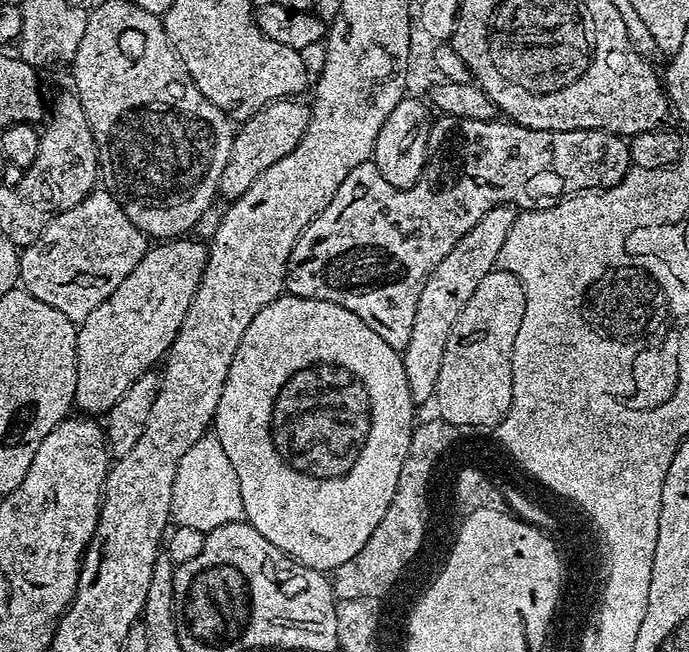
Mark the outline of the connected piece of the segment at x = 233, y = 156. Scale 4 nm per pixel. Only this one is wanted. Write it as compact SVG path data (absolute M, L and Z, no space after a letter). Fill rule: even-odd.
M300 98L276 100L239 125L238 131L232 137L230 158L226 158L226 170L222 170L220 179L219 195L225 196L225 201L231 202L246 194L246 190L254 186L254 178L258 178L262 170L270 170L274 162L286 158L286 154L290 154L290 150L294 150L294 146L302 142L310 111L309 105L302 101Z

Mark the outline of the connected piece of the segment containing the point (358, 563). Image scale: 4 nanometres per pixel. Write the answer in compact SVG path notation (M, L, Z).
M433 416L422 423L419 421L413 427L410 447L405 461L402 462L398 485L395 487L396 498L390 512L383 515L382 521L375 527L374 533L355 559L333 569L332 591L339 601L363 596L382 596L398 576L400 568L416 552L424 532L426 516L432 511L430 484L433 476L436 475L436 468L430 465L430 462L437 467L443 459L443 454L453 449L453 445L448 442L448 436L450 436L450 430L454 428L452 423L446 422L439 416Z

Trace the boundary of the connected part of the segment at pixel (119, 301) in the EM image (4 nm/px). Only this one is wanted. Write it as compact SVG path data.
M173 238L149 247L142 262L138 262L138 266L134 266L130 274L126 274L122 286L118 286L118 290L114 290L114 294L110 294L110 298L106 298L102 306L90 310L85 320L79 321L76 330L78 382L75 407L85 417L103 417L116 405L118 398L122 398L122 394L126 394L126 390L130 390L130 386L138 382L138 378L153 371L167 357L168 348L186 318L186 310L190 310L190 302L198 290L198 282L208 261L207 247L188 239L192 238Z

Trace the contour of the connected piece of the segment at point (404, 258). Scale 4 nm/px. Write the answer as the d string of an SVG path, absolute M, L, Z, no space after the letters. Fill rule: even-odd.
M441 115L439 119L440 121L437 124L435 121L434 124L434 147L431 149L428 164L424 168L424 173L420 175L419 182L412 188L395 188L390 186L390 182L386 182L386 178L382 178L375 163L369 162L354 166L354 170L350 170L350 174L346 174L346 182L342 182L342 186L338 186L338 194L334 194L334 198L330 198L330 206L326 206L326 210L322 210L322 214L318 214L318 218L314 218L314 222L310 222L310 226L304 228L304 233L300 235L290 254L288 272L284 276L287 295L334 302L338 306L358 314L358 318L362 318L362 322L366 322L366 326L370 326L370 330L374 330L374 334L378 334L378 338L382 338L382 342L394 346L394 350L398 353L403 353L405 346L410 342L410 330L414 330L414 310L418 310L418 297L422 295L422 286L426 286L426 278L430 278L434 266L438 266L438 262L442 262L442 258L446 258L446 254L450 254L450 250L454 250L454 246L458 246L462 234L466 234L466 230L470 230L470 226L474 226L474 222L478 222L478 218L482 218L482 214L486 214L491 208L497 208L500 204L515 206L525 212L550 208L553 204L570 196L612 188L615 184L623 182L628 169L633 167L632 155L628 149L629 141L625 137L615 136L613 132L586 130L585 128L566 130L565 132L530 130L521 124L505 122L500 118L475 121L473 118Z

